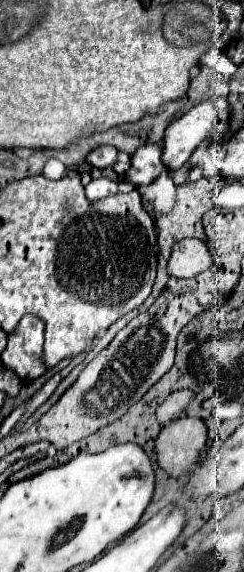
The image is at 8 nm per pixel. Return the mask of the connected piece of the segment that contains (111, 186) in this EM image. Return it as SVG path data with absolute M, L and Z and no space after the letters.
M99 177L99 179L93 179L87 187L85 187L85 193L87 193L87 199L103 199L103 197L109 197L109 195L115 195L117 193L117 181L111 181L107 177Z

